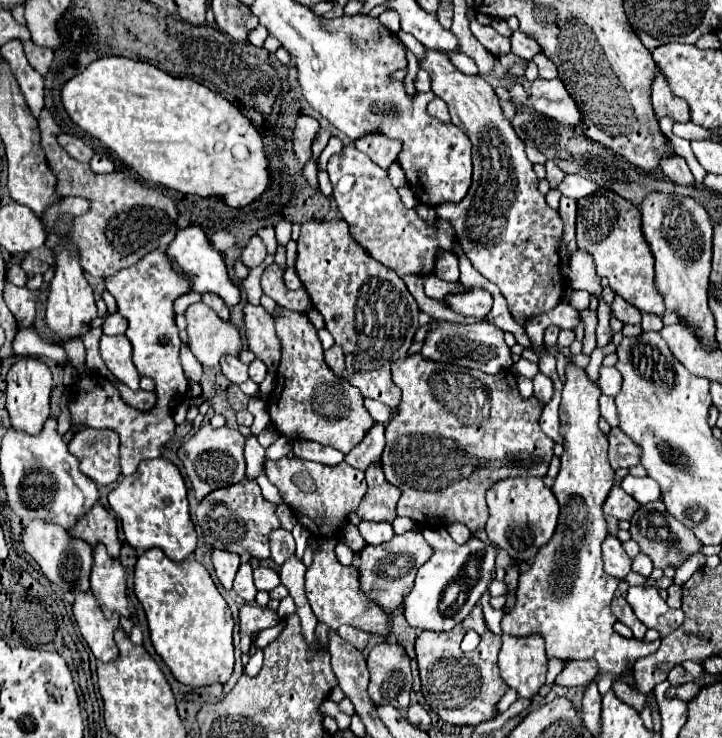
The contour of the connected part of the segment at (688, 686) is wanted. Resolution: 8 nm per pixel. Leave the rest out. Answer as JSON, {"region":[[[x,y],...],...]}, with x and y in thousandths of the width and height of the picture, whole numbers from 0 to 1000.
{"region":[[[953,924],[940,930],[928,930],[921,939],[921,946],[939,944],[946,950],[956,950],[970,935],[970,931],[960,924]]]}

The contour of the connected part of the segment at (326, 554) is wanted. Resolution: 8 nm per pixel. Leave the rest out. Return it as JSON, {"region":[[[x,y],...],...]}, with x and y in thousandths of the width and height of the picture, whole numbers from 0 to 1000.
{"region":[[[446,726],[440,732],[440,745],[435,748],[432,767],[424,775],[424,808],[429,813],[429,821],[440,837],[440,843],[449,843],[454,851],[471,851],[474,846],[493,848],[499,854],[515,856],[515,859],[535,859],[540,854],[540,843],[532,837],[532,829],[524,818],[510,813],[499,797],[496,797],[496,770],[493,767],[474,767],[465,759],[463,743],[471,732],[465,726]]]}

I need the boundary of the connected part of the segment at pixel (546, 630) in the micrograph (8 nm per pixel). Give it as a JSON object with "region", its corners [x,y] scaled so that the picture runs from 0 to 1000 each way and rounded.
{"region":[[[784,496],[784,520],[778,531],[778,547],[776,547],[776,591],[781,593],[781,615],[778,615],[778,631],[776,640],[765,656],[765,667],[776,683],[776,702],[770,721],[765,732],[745,745],[740,753],[740,762],[731,775],[720,778],[717,789],[717,813],[715,824],[695,837],[695,856],[717,862],[717,840],[720,851],[729,851],[731,856],[748,856],[756,867],[756,889],[773,892],[773,894],[789,894],[789,892],[820,892],[828,897],[828,935],[831,940],[839,940],[848,932],[848,924],[867,908],[870,894],[884,894],[889,889],[898,889],[914,878],[914,867],[906,870],[886,870],[886,867],[870,867],[850,856],[853,835],[845,829],[845,813],[850,810],[850,802],[861,786],[842,780],[834,770],[834,745],[831,737],[839,726],[839,705],[834,696],[834,683],[842,672],[842,667],[850,659],[850,637],[842,629],[842,596],[837,585],[828,580],[828,537],[831,526],[817,518],[806,499],[801,496]]]}

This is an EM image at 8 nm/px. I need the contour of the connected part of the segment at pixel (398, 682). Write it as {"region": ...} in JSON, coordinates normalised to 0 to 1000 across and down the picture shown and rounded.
{"region":[[[524,873],[510,886],[512,927],[510,940],[518,954],[543,954],[546,959],[565,959],[571,935],[568,892],[554,873]]]}

